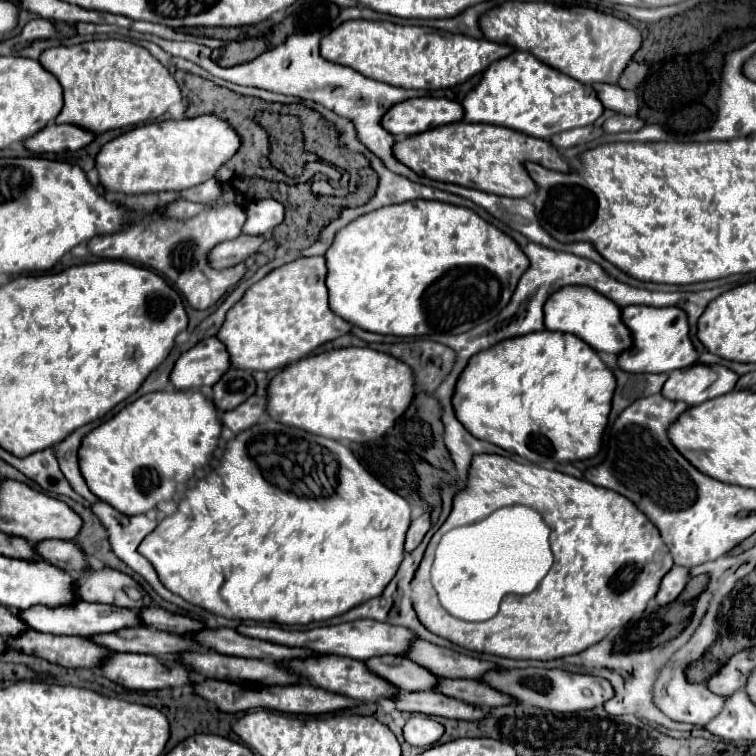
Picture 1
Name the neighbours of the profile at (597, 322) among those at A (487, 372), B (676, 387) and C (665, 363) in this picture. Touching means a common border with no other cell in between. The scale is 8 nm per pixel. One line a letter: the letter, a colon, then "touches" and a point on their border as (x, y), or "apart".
A: touches (575, 336)
B: apart
C: touches (628, 331)

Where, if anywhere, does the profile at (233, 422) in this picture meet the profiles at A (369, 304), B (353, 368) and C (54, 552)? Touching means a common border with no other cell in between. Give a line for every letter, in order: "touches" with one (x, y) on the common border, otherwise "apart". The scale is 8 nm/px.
A: apart
B: touches (265, 405)
C: apart

